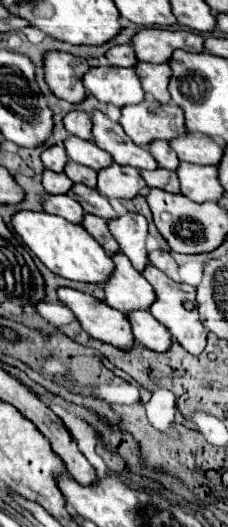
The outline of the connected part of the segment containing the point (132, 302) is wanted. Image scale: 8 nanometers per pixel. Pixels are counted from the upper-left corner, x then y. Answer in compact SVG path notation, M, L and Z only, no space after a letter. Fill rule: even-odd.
M121 251L111 257L115 263L113 275L109 275L109 283L101 285L105 291L105 303L119 309L123 315L131 309L149 309L155 301L151 285L137 269L133 269L131 261Z

